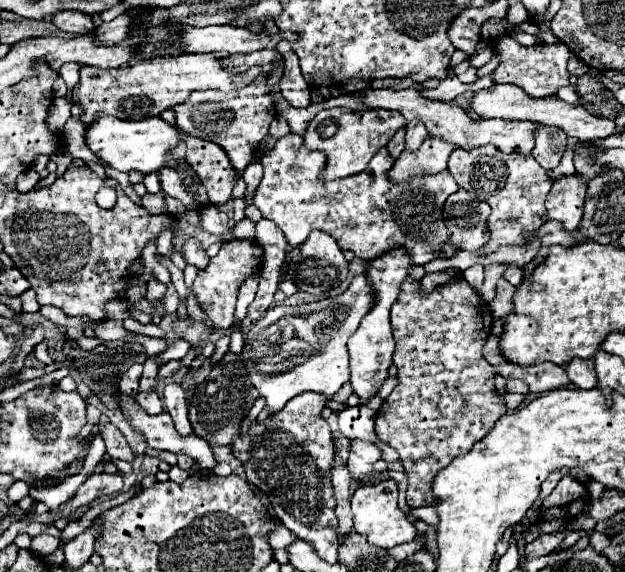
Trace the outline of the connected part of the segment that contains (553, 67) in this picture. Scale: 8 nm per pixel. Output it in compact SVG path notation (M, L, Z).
M508 34L500 36L494 42L494 50L500 52L500 64L492 72L494 82L504 82L504 84L516 84L528 92L528 96L554 96L558 88L568 86L568 52L560 50L564 44L534 44L534 46L520 46L516 40L512 40Z

